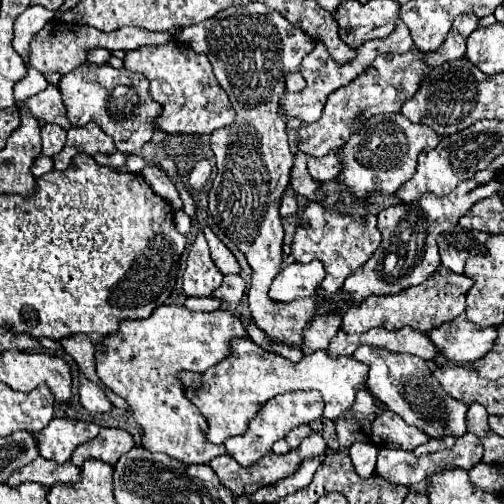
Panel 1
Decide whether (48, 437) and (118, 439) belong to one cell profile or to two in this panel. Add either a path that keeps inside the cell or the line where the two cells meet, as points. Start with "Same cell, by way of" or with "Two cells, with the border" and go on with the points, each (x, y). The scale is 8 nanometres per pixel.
Two cells, with the border (71, 461), (71, 456), (73, 455), (73, 452), (77, 449), (77, 446), (93, 441), (95, 438), (97, 438), (102, 427)

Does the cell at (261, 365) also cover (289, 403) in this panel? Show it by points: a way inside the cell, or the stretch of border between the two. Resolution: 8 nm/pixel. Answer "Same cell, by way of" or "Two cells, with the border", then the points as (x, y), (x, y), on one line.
Two cells, with the border (244, 434), (249, 429), (249, 422), (257, 417), (265, 402), (281, 394), (309, 390)

